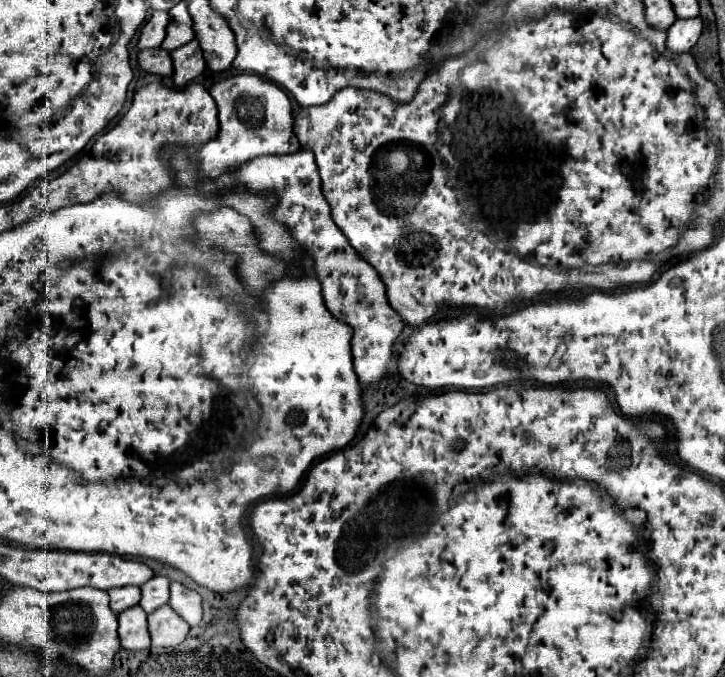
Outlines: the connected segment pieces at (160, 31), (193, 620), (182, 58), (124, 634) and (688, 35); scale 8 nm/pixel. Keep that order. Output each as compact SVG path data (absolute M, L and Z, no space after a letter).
M154 11L150 19L140 29L138 37L138 49L156 49L162 45L166 37L166 25L168 25L168 13L166 11Z
M172 581L170 585L170 607L190 625L196 627L202 619L202 597L186 585Z
M194 41L186 43L184 47L176 49L170 53L172 57L172 65L174 65L174 85L184 87L190 81L194 81L198 75L202 75L202 71L206 69L204 65L204 55L200 51L200 45Z
M132 607L118 615L120 643L128 651L142 651L150 647L150 633L146 625L146 613L142 607Z
M698 17L696 19L678 19L668 29L666 47L672 53L686 53L698 41L700 33L702 33L702 21Z

